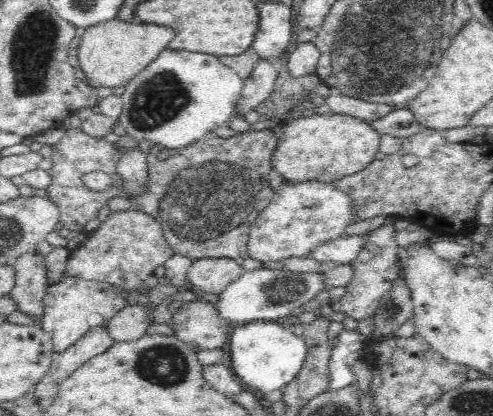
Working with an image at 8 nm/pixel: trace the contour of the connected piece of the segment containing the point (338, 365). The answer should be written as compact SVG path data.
M344 328L340 331L337 344L331 351L329 391L342 390L356 381L352 367L360 358L367 338L360 334L358 328L354 330Z

